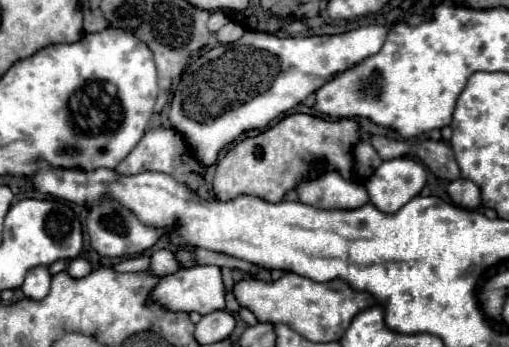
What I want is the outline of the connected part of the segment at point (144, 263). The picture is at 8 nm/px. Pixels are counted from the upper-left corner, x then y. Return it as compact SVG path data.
M146 255L124 259L114 265L116 271L148 271L148 267L150 267L150 257L146 257Z

